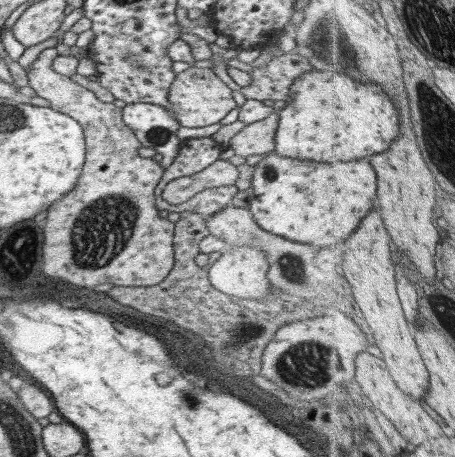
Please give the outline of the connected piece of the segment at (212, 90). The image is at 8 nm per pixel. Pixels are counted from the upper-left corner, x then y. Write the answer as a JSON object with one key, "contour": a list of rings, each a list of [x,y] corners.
{"contour":[[[196,66],[176,74],[169,89],[168,99],[170,110],[175,114],[179,124],[184,127],[214,125],[236,107],[236,102],[232,98],[232,90],[218,78],[214,70]]]}

